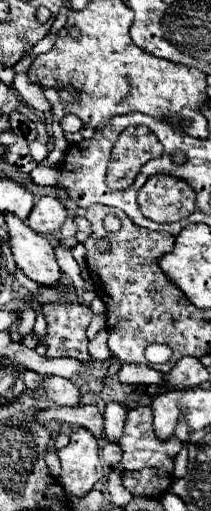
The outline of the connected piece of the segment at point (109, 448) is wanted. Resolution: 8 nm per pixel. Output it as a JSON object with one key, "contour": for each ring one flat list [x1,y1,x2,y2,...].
{"contour":[[109,443,109,445,105,445,105,449,102,449,101,455,109,465,121,461,121,449,117,447,117,443]]}

